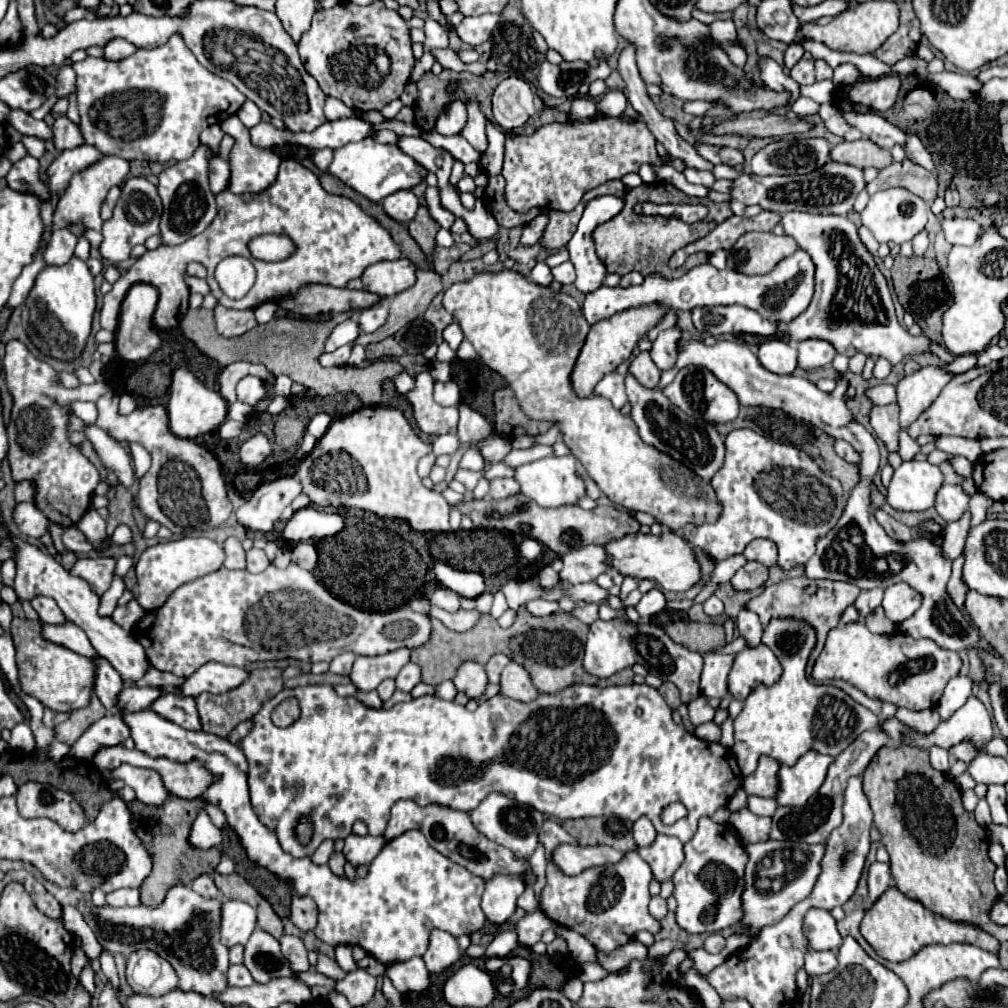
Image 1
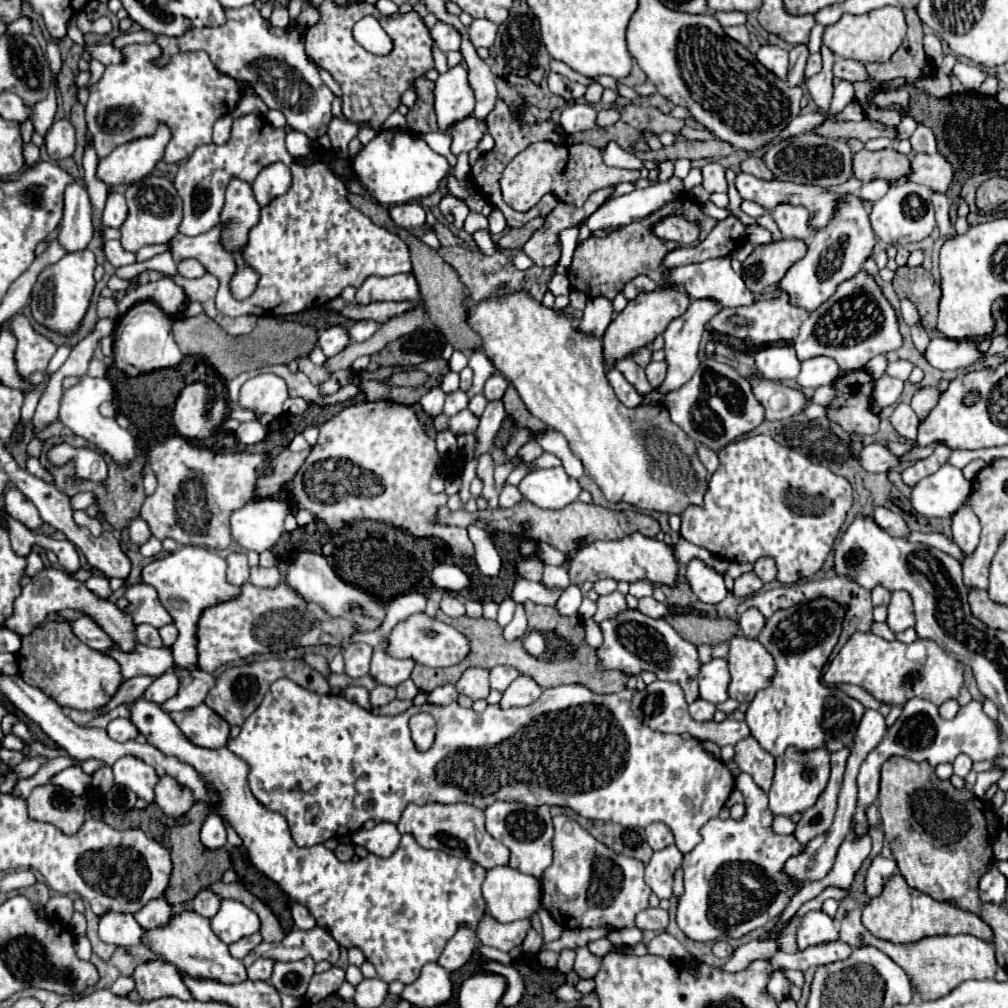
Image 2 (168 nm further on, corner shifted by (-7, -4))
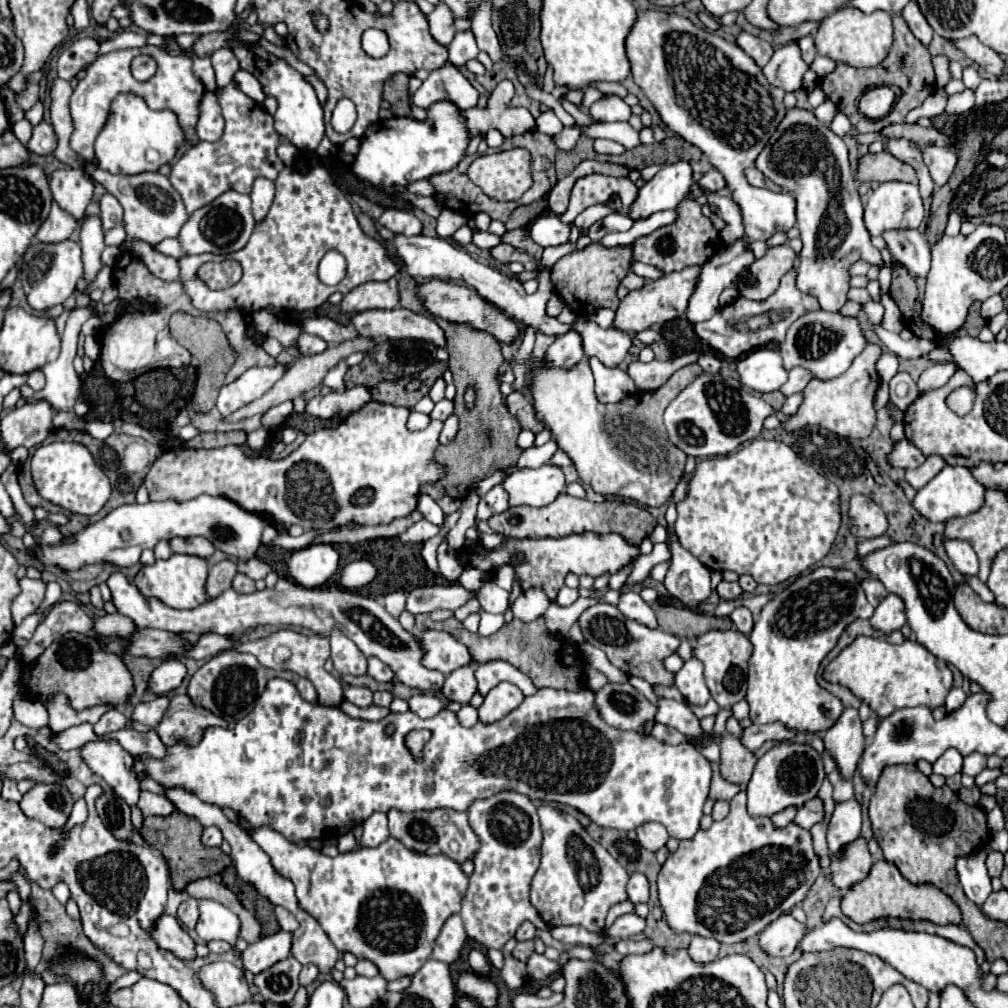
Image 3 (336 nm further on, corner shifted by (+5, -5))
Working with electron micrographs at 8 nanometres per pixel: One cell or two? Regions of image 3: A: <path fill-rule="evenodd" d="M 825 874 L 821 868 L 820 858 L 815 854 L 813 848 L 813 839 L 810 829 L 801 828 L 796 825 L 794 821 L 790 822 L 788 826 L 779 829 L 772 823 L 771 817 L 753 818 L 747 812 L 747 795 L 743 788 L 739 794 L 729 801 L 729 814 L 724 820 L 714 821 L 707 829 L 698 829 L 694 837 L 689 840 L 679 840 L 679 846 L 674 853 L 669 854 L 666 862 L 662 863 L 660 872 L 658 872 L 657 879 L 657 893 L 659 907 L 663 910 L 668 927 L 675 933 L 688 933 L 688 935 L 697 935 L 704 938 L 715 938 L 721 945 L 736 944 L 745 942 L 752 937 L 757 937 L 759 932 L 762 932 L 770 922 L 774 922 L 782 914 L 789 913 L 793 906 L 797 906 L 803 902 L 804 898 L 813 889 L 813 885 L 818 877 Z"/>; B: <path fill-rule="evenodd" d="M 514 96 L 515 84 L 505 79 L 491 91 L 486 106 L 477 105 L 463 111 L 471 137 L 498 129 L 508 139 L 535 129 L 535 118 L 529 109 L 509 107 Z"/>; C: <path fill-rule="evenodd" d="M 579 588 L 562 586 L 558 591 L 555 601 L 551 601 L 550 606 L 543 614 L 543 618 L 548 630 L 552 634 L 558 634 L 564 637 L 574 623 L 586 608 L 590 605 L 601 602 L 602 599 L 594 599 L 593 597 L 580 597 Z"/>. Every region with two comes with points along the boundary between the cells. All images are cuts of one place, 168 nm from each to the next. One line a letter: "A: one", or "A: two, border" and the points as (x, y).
A: one
B: one
C: two, border (579, 596), (568, 605), (560, 605), (554, 601)

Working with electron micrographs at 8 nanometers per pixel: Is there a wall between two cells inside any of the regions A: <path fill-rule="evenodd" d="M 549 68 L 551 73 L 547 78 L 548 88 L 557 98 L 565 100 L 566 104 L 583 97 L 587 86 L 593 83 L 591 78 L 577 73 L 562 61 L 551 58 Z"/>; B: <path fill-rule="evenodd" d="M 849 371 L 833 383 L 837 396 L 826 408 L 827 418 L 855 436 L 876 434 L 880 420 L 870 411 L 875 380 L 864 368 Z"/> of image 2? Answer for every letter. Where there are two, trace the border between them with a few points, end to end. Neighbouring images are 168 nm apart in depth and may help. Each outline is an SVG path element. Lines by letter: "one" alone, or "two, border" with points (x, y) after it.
A: two, border (551, 72), (559, 72), (572, 80), (582, 82), (586, 86)
B: one

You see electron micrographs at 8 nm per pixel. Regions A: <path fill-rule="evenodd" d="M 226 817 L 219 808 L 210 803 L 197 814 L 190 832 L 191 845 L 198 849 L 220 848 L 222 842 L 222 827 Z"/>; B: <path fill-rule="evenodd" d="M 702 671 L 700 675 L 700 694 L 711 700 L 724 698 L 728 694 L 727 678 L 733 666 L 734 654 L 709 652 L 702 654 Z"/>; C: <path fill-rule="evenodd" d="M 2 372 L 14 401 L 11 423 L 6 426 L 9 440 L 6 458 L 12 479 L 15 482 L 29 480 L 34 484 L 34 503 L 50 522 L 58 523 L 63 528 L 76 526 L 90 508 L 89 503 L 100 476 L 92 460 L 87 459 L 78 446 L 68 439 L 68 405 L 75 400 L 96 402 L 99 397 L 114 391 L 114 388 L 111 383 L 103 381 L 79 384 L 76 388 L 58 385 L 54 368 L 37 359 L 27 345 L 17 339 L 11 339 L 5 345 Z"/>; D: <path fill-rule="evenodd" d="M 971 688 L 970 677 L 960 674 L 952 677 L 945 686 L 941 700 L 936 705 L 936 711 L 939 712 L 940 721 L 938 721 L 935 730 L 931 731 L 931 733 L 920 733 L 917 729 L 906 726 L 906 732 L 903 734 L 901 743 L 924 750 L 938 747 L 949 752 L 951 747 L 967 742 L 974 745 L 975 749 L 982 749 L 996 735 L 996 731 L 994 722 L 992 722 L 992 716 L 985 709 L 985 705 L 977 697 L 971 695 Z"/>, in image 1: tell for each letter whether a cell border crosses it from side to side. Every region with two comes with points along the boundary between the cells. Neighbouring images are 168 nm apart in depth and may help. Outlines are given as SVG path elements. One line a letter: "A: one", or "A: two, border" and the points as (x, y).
A: two, border (204, 807), (210, 820), (221, 830)
B: one
C: one
D: two, border (972, 696), (947, 718), (940, 720)

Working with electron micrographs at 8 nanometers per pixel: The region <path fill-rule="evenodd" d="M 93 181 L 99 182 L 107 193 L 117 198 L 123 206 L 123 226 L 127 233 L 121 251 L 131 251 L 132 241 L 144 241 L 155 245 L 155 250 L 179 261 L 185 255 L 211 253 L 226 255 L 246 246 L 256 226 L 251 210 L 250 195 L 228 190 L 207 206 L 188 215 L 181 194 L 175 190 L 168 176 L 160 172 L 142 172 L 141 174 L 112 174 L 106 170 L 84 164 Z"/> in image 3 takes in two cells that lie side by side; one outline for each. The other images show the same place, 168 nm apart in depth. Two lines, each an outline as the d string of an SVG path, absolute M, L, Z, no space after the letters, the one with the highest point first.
M89 164L83 167L92 175L93 181L99 182L123 206L123 226L127 237L124 244L119 246L122 252L131 251L132 241L135 240L158 245L167 238L175 238L189 218L181 194L172 186L169 177L158 171L126 175L108 173Z
M231 189L207 204L207 206L202 206L198 211L189 215L188 220L175 238L167 238L158 243L158 245L155 245L155 250L160 251L165 256L174 258L176 261L185 258L185 255L230 254L242 250L246 246L256 224L251 210L250 195Z

